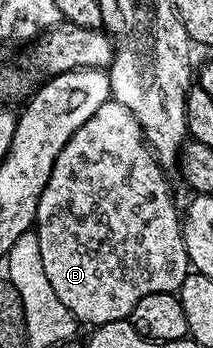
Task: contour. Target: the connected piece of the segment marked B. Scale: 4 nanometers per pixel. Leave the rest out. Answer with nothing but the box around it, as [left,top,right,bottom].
[36,98,191,325]

